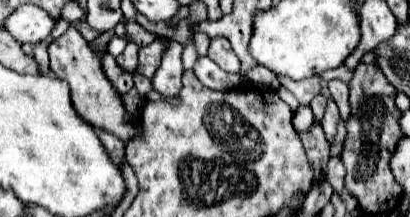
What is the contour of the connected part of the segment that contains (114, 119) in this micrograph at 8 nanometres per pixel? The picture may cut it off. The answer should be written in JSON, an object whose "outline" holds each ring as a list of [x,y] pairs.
{"outline":[[[66,31],[66,35],[58,37],[56,41],[52,41],[48,45],[48,53],[50,53],[52,73],[56,77],[68,81],[72,105],[84,121],[88,121],[90,125],[100,127],[100,129],[110,129],[114,135],[122,137],[124,141],[128,141],[138,131],[138,125],[128,121],[128,113],[122,105],[118,91],[114,91],[114,87],[106,79],[106,75],[102,73],[100,59],[92,53],[92,49],[88,47],[88,41],[80,35],[80,31]]]}

